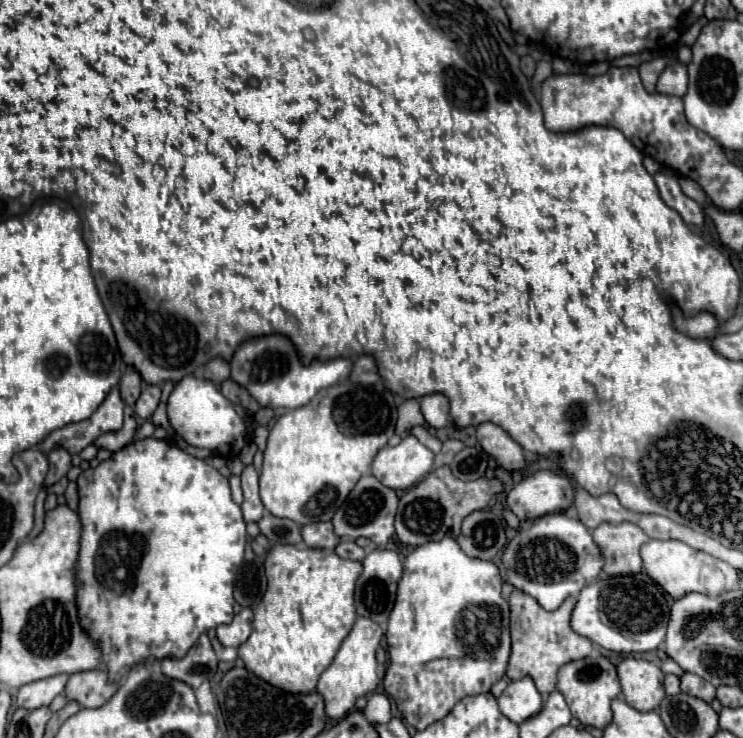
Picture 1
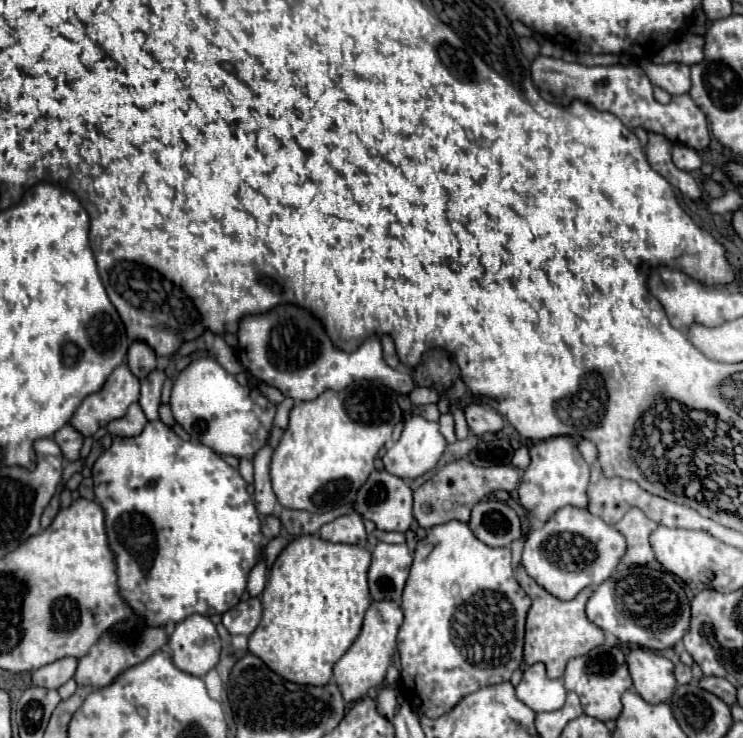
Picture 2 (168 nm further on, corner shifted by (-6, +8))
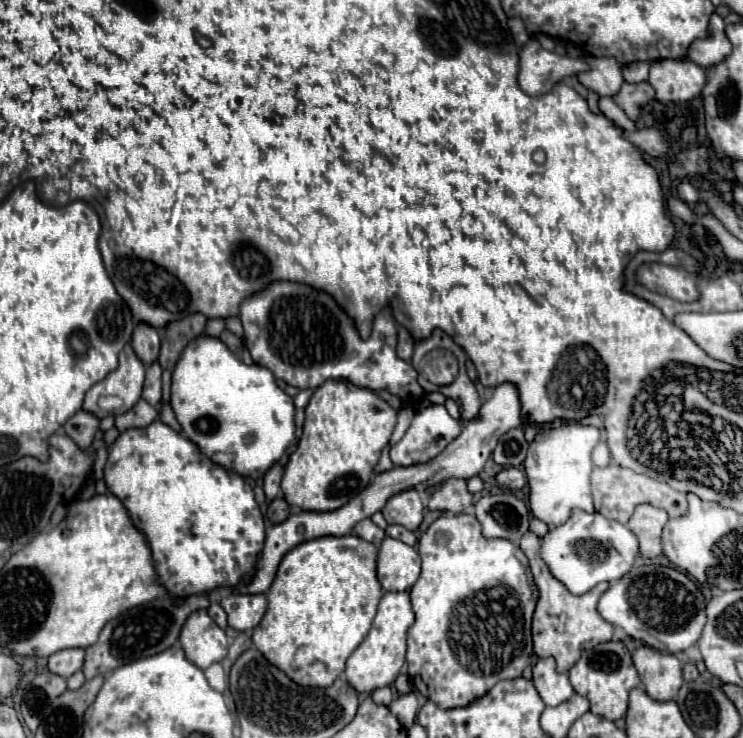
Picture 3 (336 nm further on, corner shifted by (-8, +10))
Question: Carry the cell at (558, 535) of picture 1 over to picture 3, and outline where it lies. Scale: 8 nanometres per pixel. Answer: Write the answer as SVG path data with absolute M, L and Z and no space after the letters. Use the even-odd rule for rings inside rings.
M573 510L573 514L565 524L553 526L541 538L543 562L571 594L585 594L599 582L619 580L631 570L633 560L637 556L639 556L639 544L635 534L621 522L607 520L599 512Z

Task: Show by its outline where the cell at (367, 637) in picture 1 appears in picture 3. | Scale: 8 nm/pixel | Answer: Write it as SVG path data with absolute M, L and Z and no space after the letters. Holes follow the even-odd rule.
M385 592L379 606L377 614L373 620L373 628L365 636L365 640L357 646L357 650L347 658L345 666L345 676L347 682L359 692L359 694L371 694L375 688L389 686L395 676L399 674L403 662L405 662L405 638L407 638L407 628L413 624L415 614L411 610L411 600L409 592Z

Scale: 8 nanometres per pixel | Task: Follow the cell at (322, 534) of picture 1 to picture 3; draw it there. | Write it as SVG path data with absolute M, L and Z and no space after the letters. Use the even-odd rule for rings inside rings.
M365 518L365 520L361 520L361 522L357 522L357 526L353 526L353 530L351 530L355 536L359 536L359 538L363 538L363 540L367 540L367 542L371 542L371 544L375 544L375 546L379 546L381 544L381 540L385 538L385 532L381 530L381 528L377 528L369 518Z

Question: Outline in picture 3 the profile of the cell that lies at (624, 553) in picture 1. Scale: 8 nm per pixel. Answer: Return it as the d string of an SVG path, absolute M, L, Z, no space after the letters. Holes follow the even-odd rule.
M641 504L635 508L631 520L629 520L629 530L637 534L639 540L639 552L643 558L657 558L661 554L661 530L669 516L665 510Z

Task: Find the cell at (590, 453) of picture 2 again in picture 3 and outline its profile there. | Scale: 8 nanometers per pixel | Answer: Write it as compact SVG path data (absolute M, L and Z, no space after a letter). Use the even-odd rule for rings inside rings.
M599 442L593 450L593 462L595 466L607 466L611 462L611 456L609 456L609 448L605 442Z

